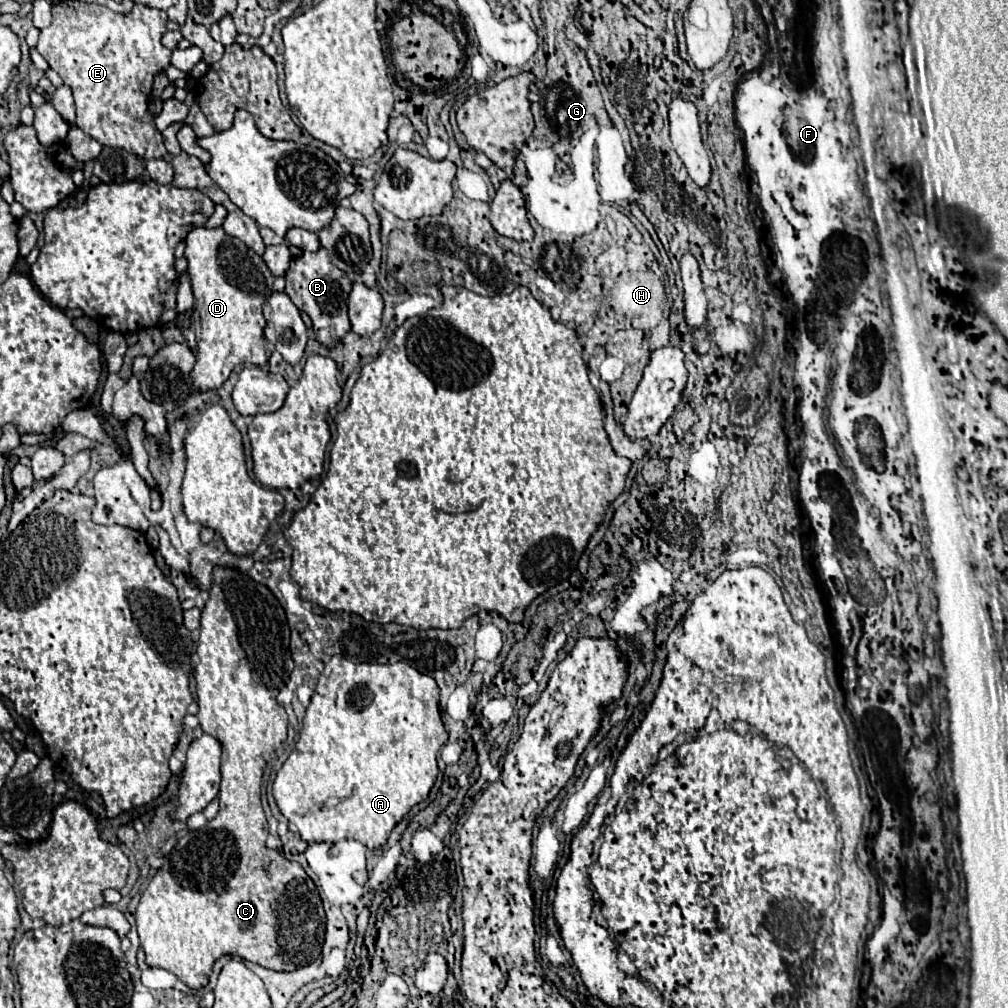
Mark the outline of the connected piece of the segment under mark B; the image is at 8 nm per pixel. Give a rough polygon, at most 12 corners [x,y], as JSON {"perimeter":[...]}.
{"perimeter":[[327,249],[295,257],[285,293],[335,347],[351,329],[351,281]]}

